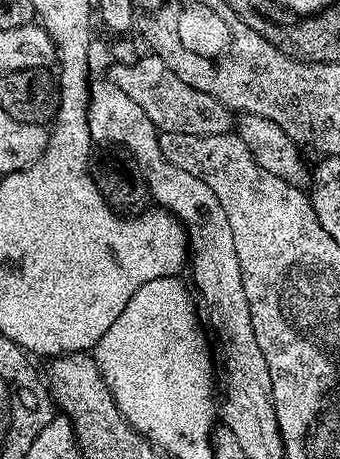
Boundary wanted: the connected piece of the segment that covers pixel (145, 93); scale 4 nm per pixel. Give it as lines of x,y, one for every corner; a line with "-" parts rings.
141,55
136,64
113,63
111,67
106,72
107,79
112,80
114,86
118,86
118,90
124,91
129,98
134,98
134,102
146,110
150,122
154,122
160,132
222,136
233,127
233,113
225,104
218,102
218,98
210,98
210,94
202,94
186,86
186,82
182,82
182,78
178,78
178,74
174,74
166,62
154,55

